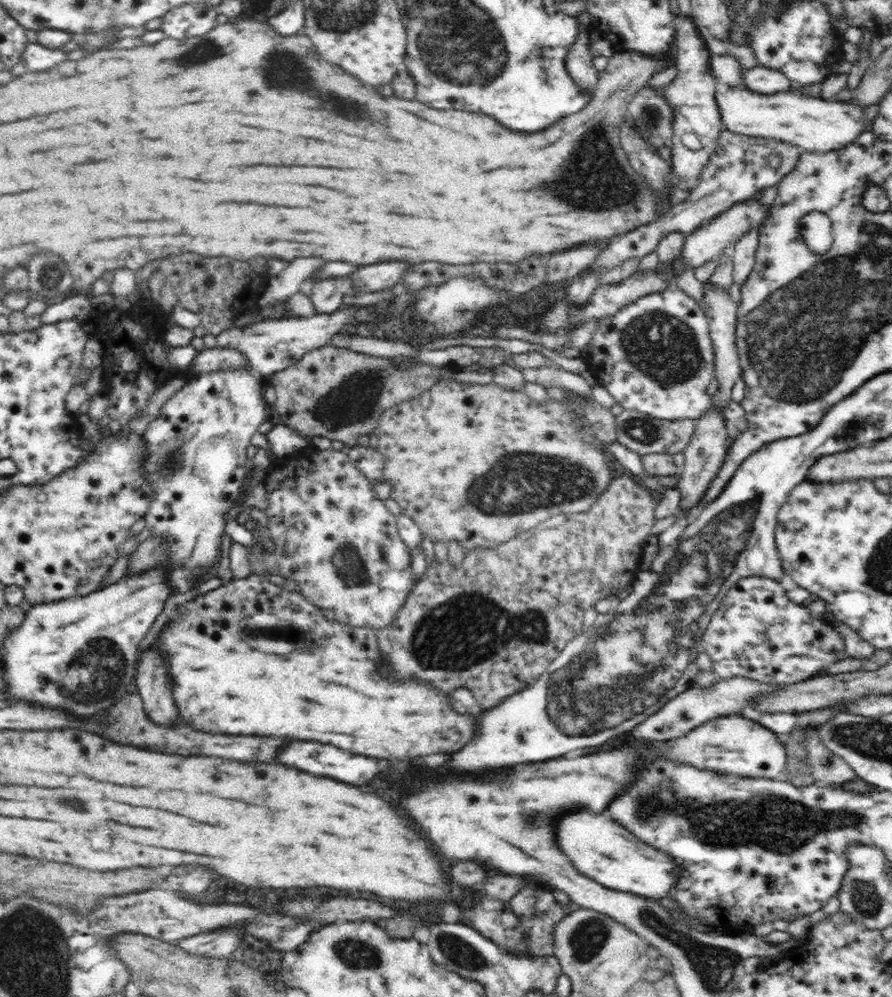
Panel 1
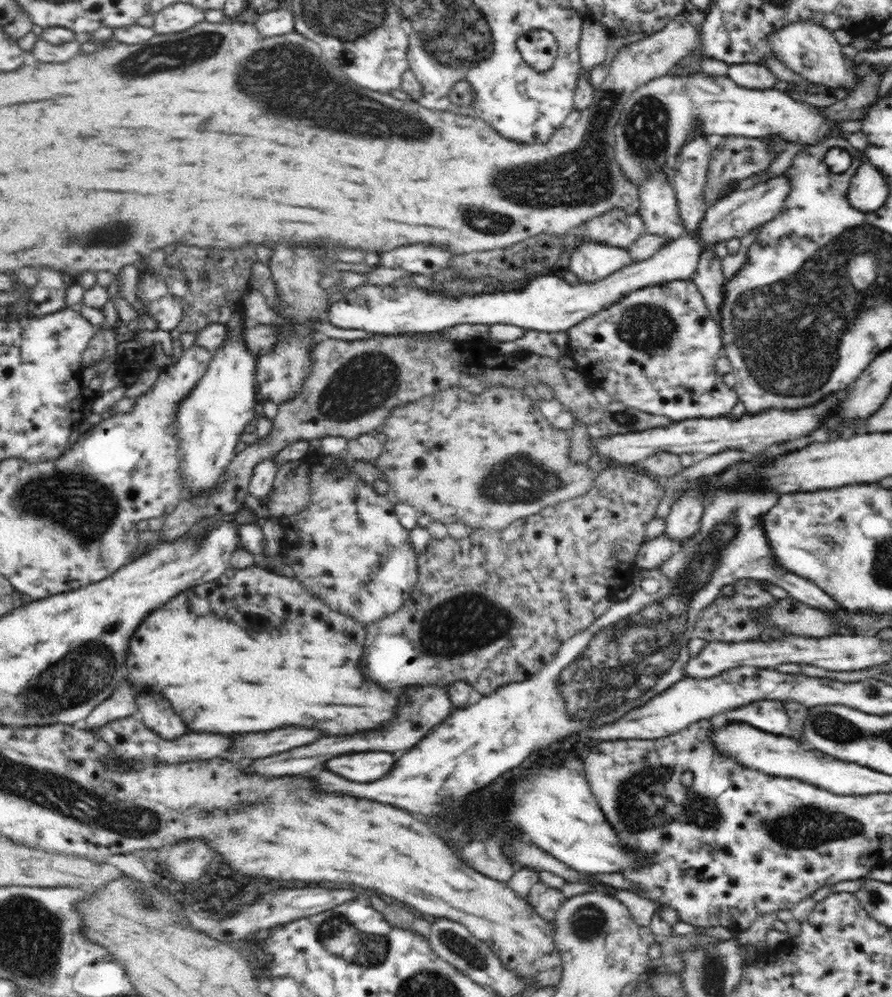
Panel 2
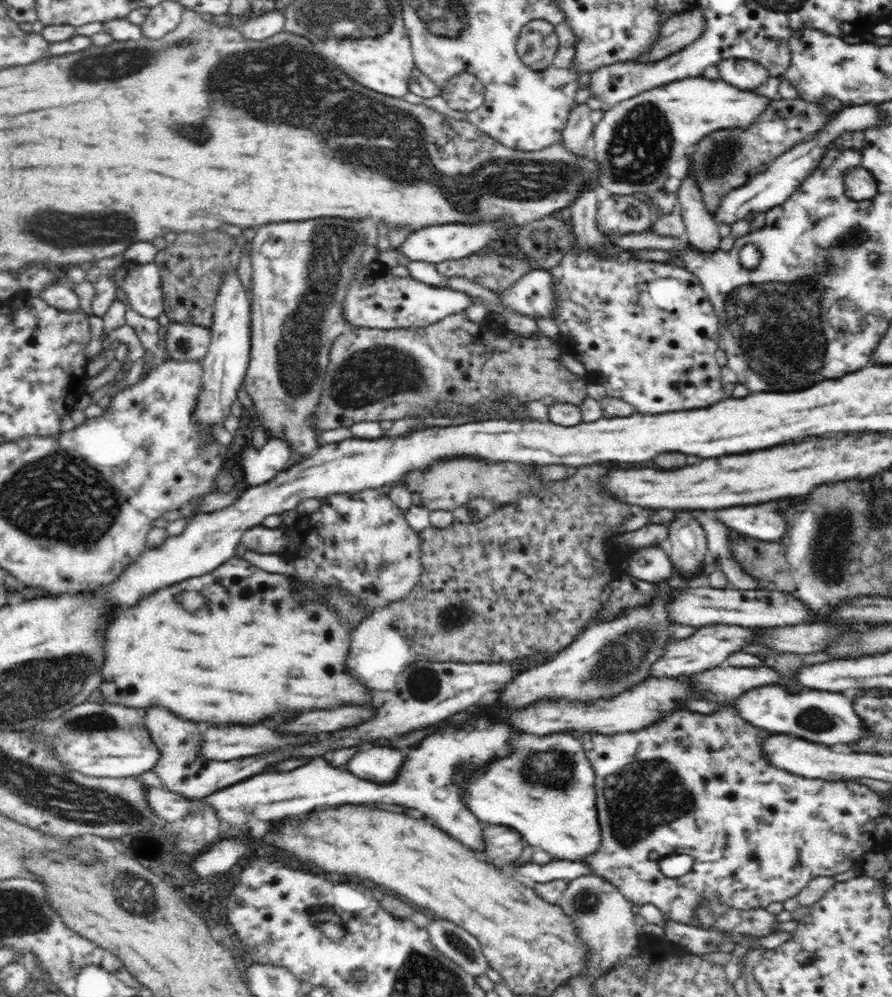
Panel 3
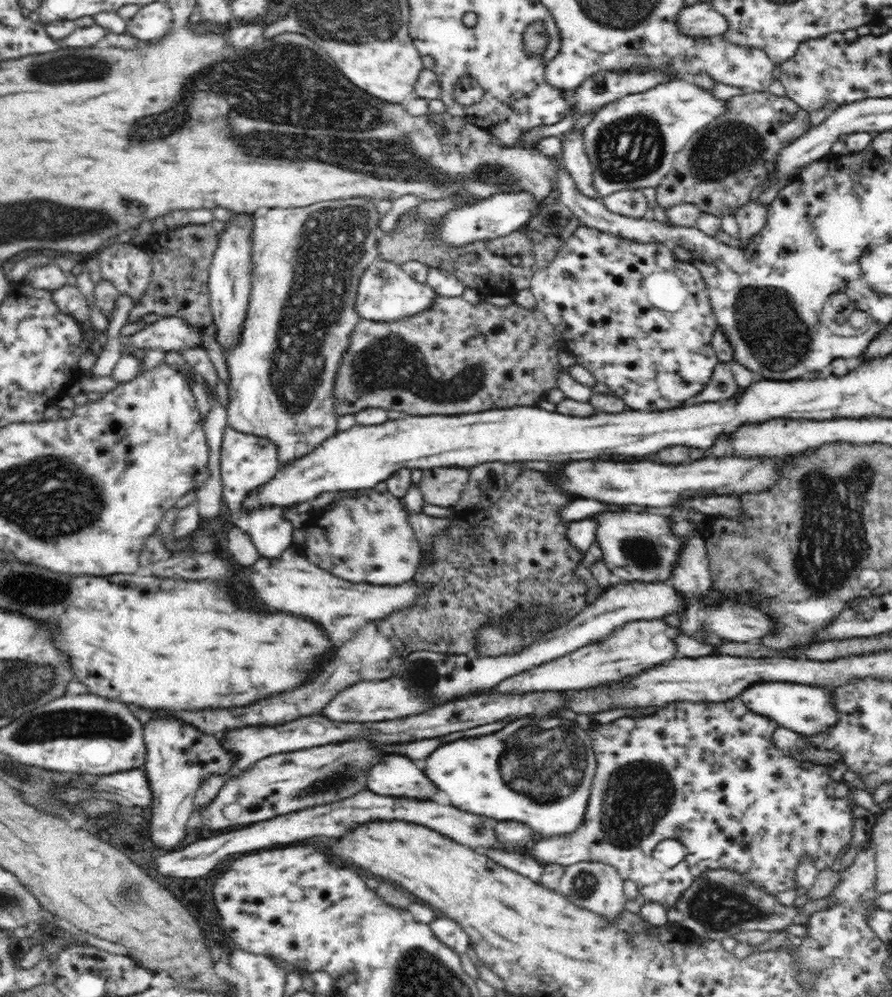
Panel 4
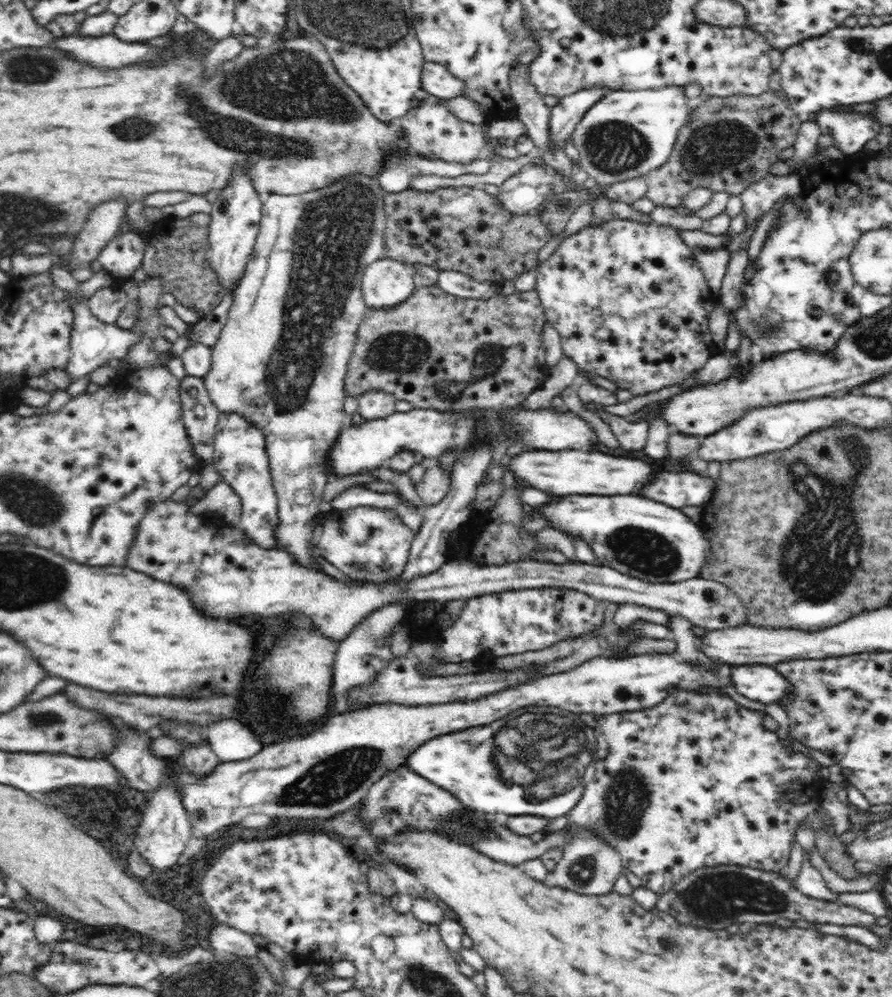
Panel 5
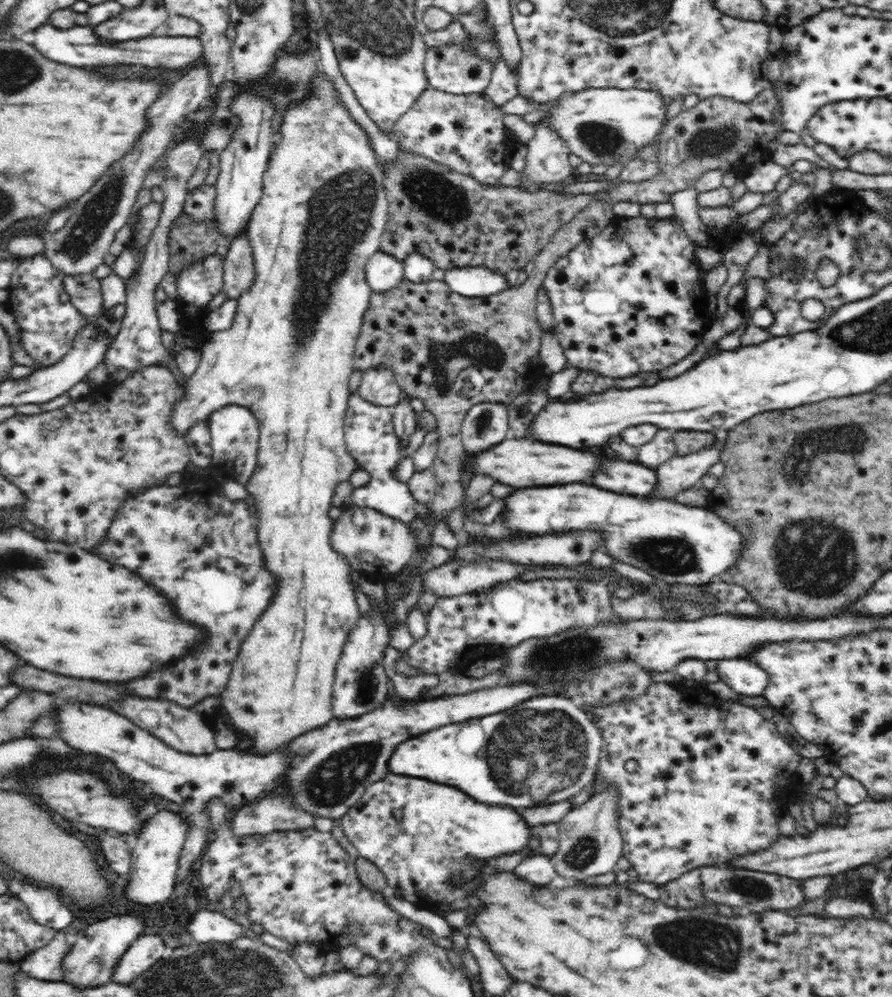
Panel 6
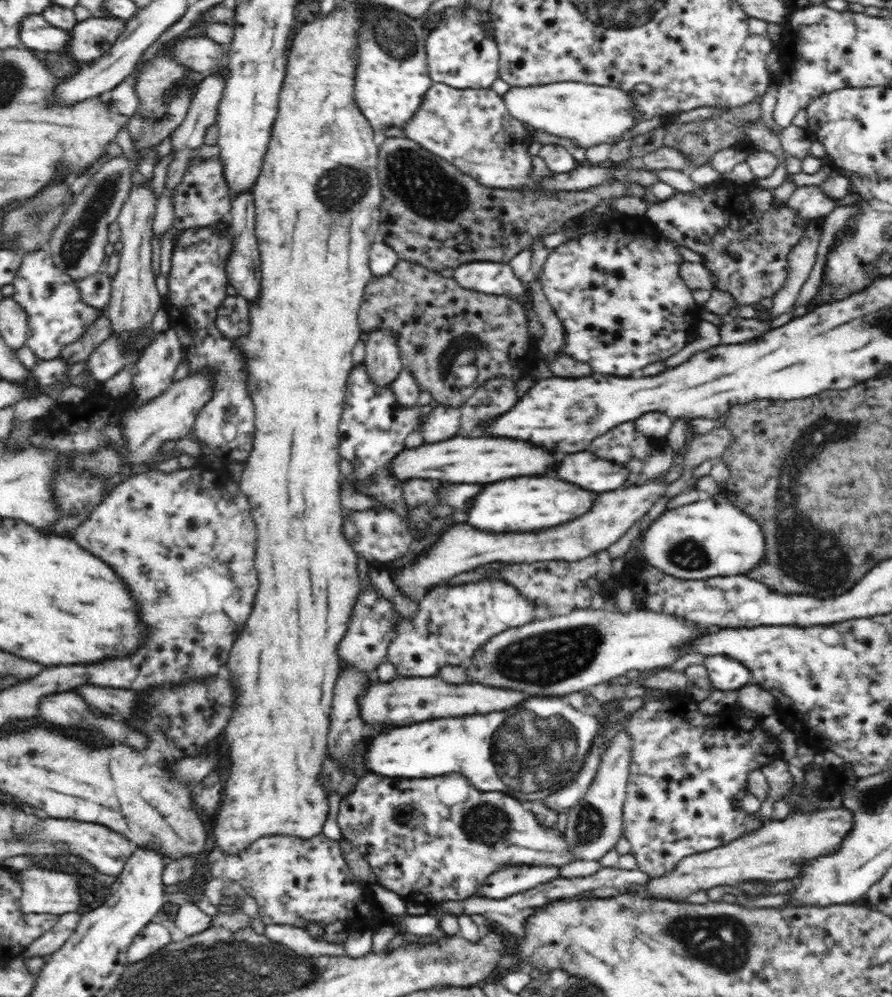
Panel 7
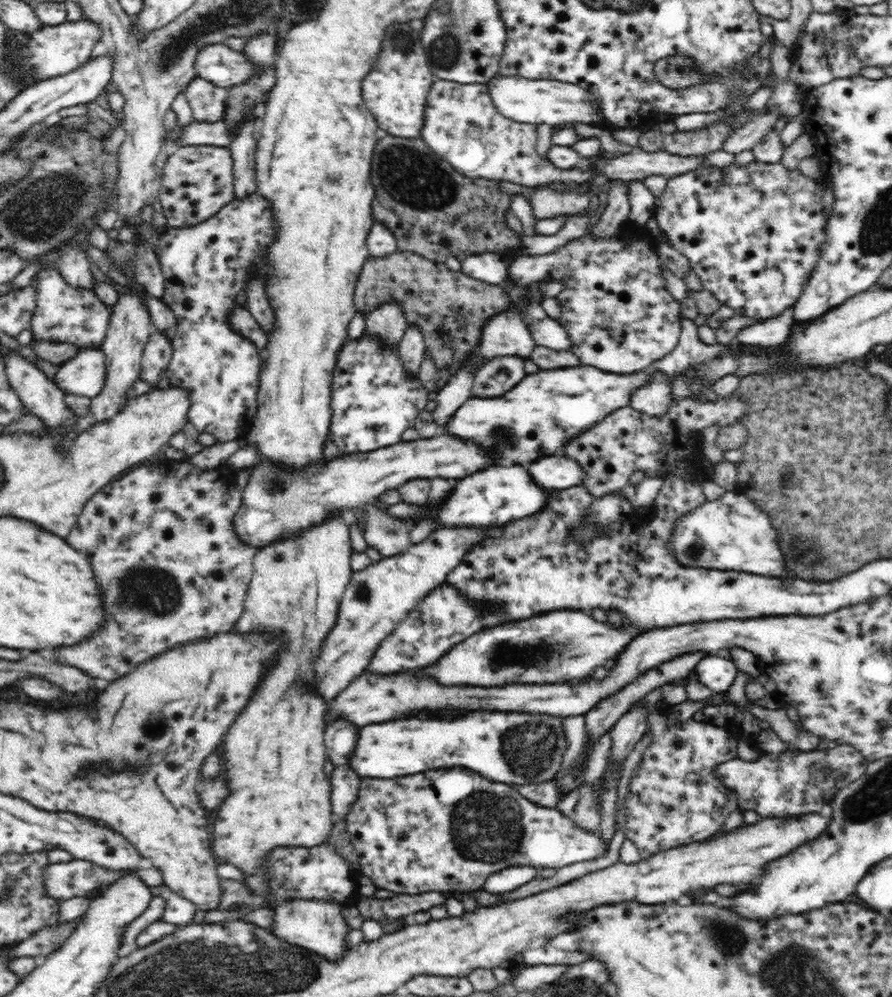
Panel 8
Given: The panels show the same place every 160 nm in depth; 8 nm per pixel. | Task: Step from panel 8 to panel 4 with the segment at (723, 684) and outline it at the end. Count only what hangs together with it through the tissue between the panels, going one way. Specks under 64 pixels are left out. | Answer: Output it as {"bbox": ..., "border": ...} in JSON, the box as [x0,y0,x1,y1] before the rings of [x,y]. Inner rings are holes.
{"bbox":[739,681,838,735],"border":[[[782,681],[756,682],[748,686],[739,697],[752,712],[770,718],[771,726],[783,726],[801,735],[822,734],[838,722],[838,711],[834,707],[832,693],[824,687]]]}

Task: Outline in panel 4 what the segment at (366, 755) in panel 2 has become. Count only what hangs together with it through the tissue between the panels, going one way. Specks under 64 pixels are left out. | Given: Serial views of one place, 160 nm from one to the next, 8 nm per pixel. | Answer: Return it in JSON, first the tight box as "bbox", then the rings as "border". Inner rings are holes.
{"bbox":[368,756,438,800],"border":[[[382,756],[382,760],[368,772],[368,790],[382,796],[430,800],[438,788],[416,766],[418,764],[404,756]]]}

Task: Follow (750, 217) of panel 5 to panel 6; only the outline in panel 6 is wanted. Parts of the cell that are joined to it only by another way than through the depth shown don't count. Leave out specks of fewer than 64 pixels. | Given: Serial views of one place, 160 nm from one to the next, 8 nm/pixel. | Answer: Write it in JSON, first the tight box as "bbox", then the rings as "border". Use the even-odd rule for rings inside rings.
{"bbox":[742,160,789,194],"border":[[[772,160],[756,163],[752,168],[748,168],[746,174],[742,176],[742,180],[750,192],[768,194],[776,188],[778,180],[789,173],[789,169],[778,166]]]}

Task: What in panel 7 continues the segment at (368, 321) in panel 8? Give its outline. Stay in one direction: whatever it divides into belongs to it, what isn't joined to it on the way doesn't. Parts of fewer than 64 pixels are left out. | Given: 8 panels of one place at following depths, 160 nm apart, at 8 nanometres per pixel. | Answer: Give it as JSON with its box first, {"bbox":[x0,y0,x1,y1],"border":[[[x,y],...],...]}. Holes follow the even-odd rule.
{"bbox":[364,330,403,387],"border":[[[372,330],[364,338],[366,373],[378,387],[390,387],[403,370],[394,335],[391,330]]]}

